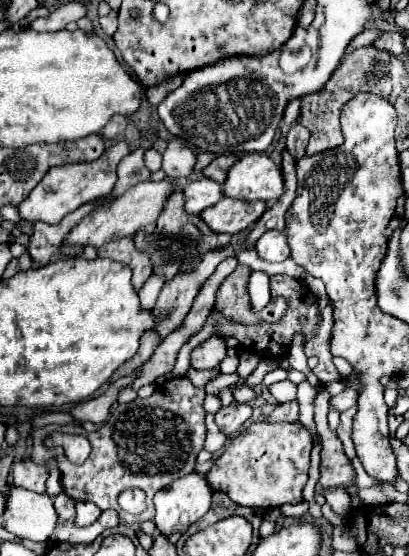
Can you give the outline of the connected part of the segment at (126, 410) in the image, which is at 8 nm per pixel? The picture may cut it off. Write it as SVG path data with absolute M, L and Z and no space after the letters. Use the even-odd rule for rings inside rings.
M176 377L162 383L148 399L138 397L132 403L120 403L98 431L84 433L84 437L88 437L92 445L92 453L82 465L70 463L62 447L44 445L44 439L54 433L52 429L48 429L48 425L42 429L32 429L32 461L42 465L48 457L56 457L62 473L64 493L74 501L92 501L102 511L114 509L126 523L142 523L154 519L154 493L170 485L174 479L192 473L196 465L196 455L204 447L204 395L204 389L194 387L188 377ZM128 487L138 487L146 491L148 509L142 515L130 517L118 507L116 499L120 491Z

